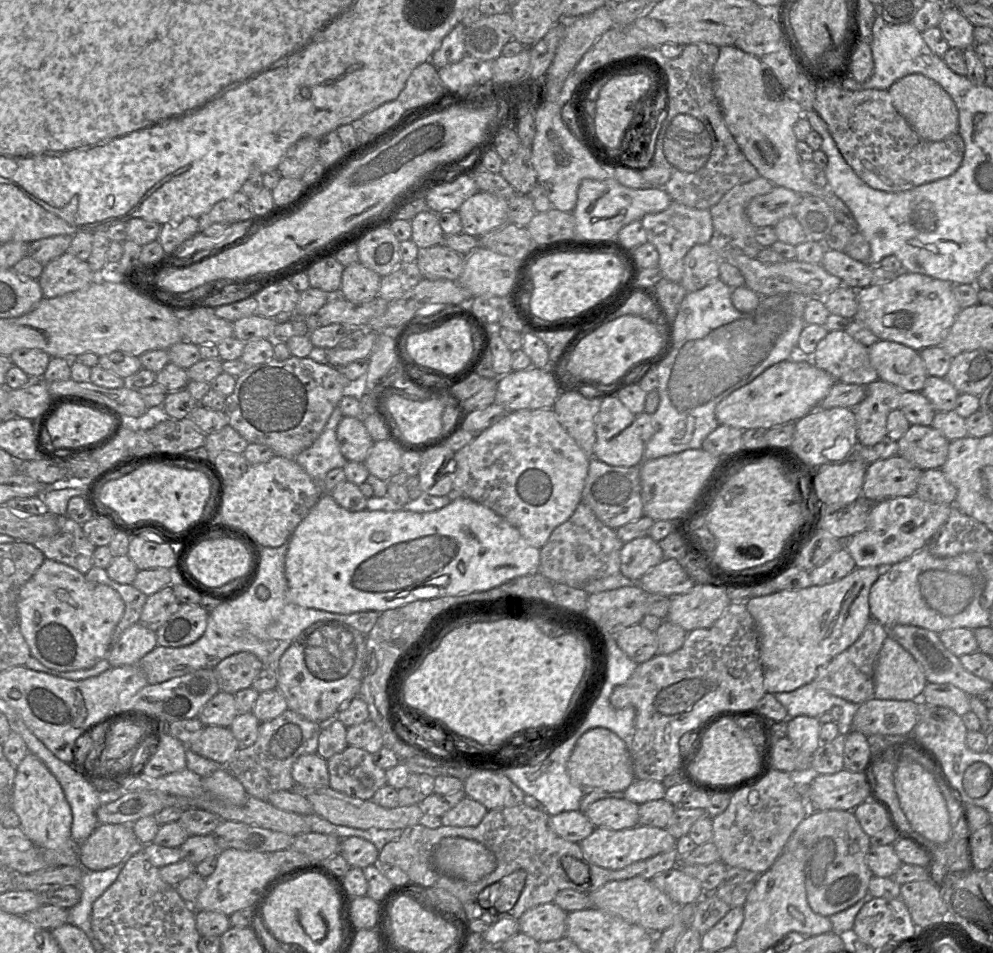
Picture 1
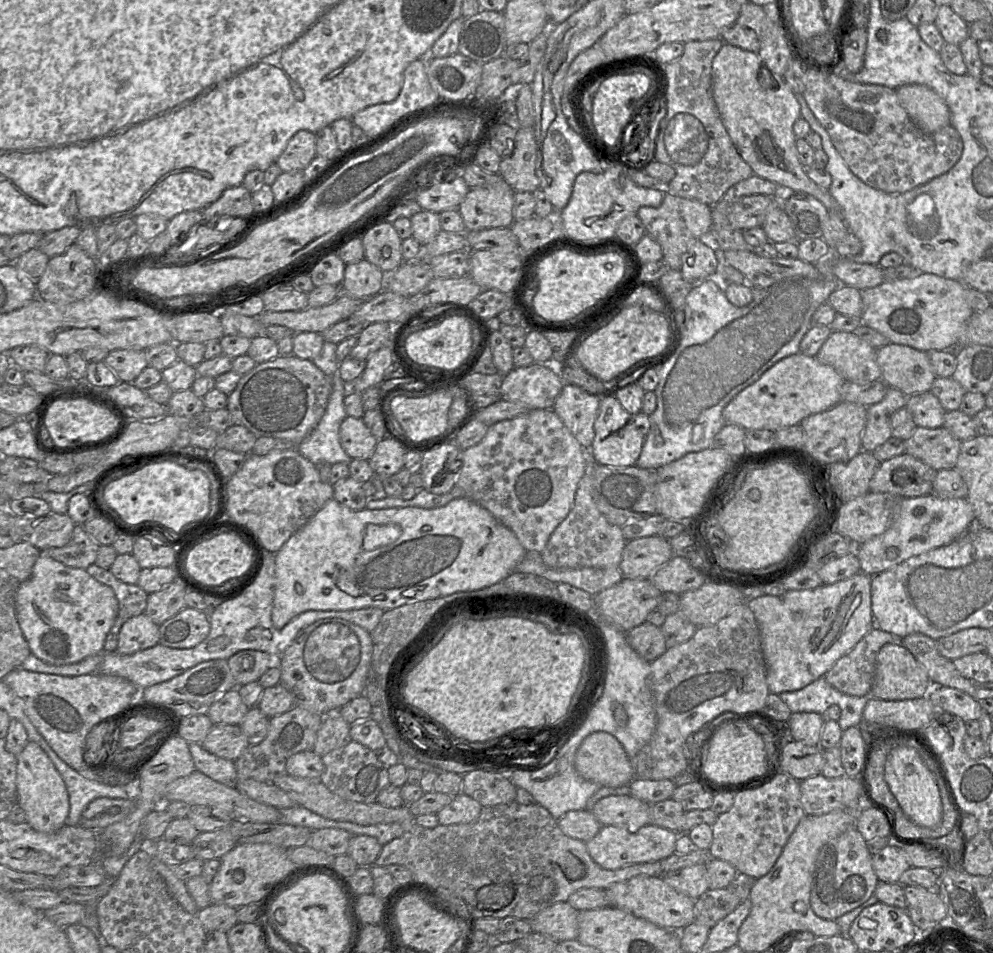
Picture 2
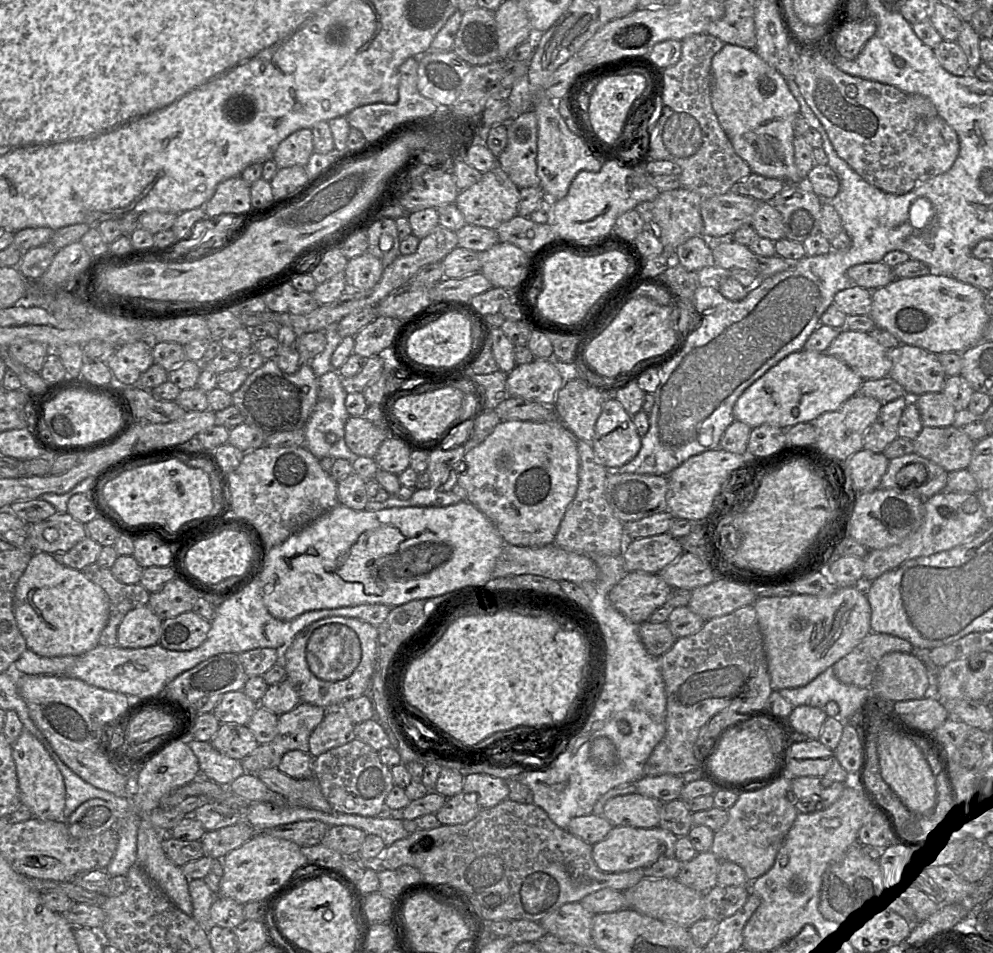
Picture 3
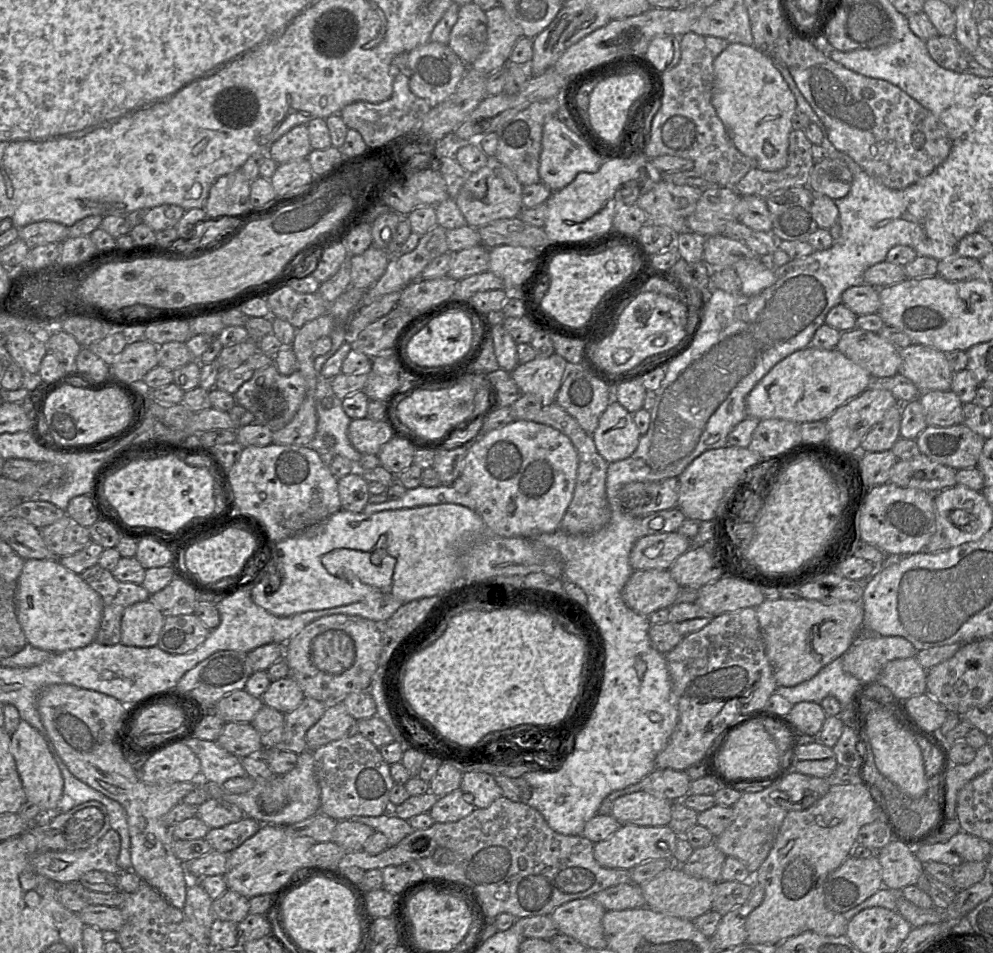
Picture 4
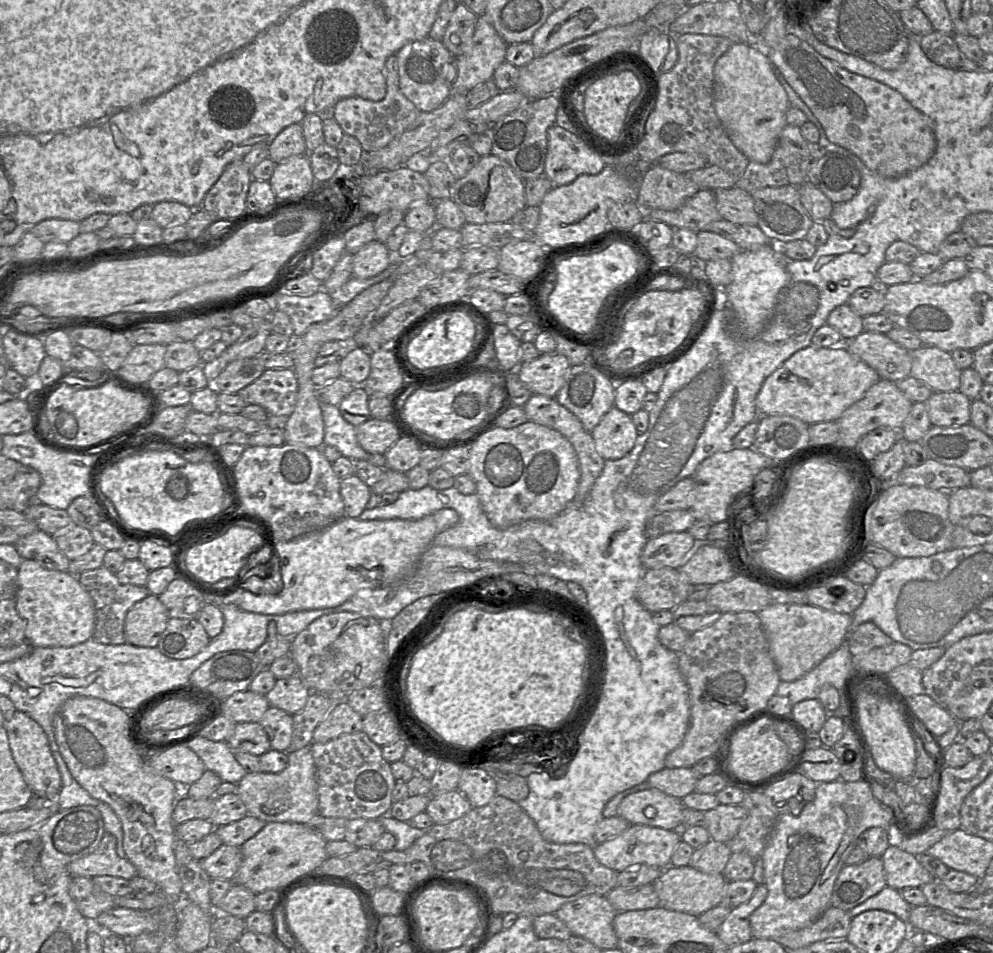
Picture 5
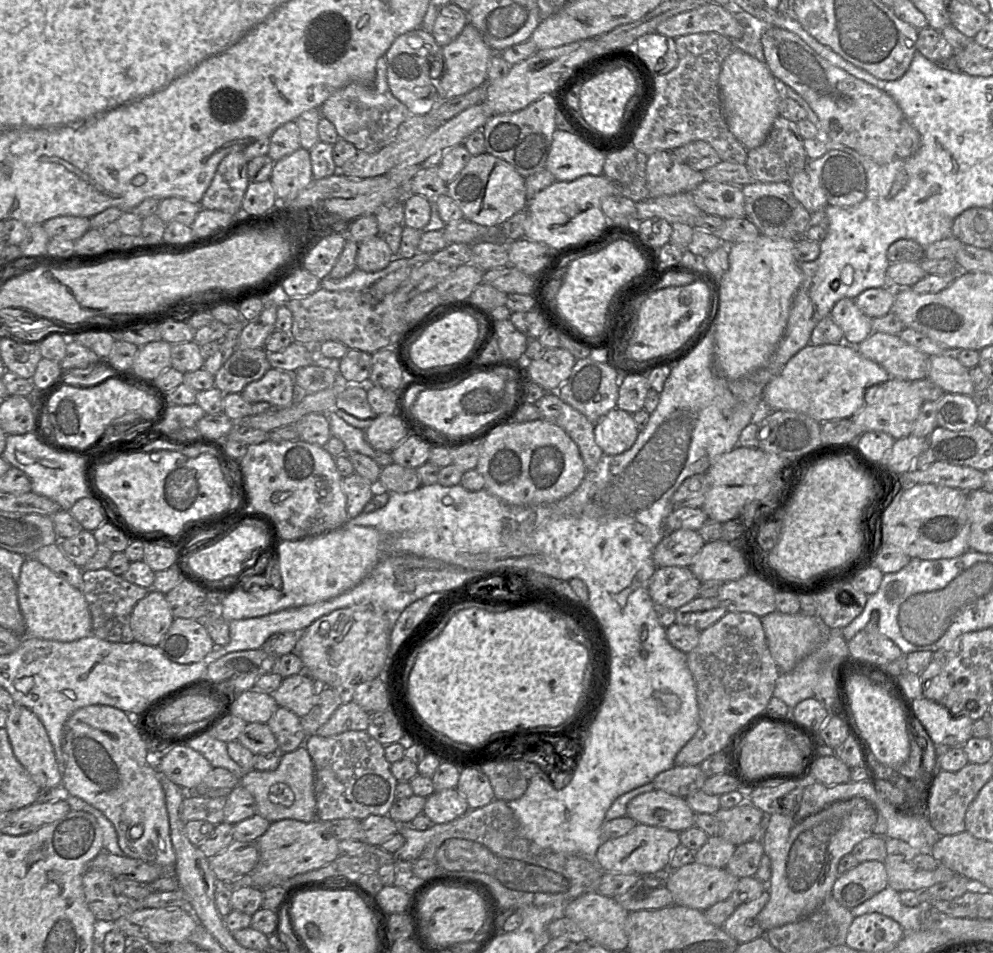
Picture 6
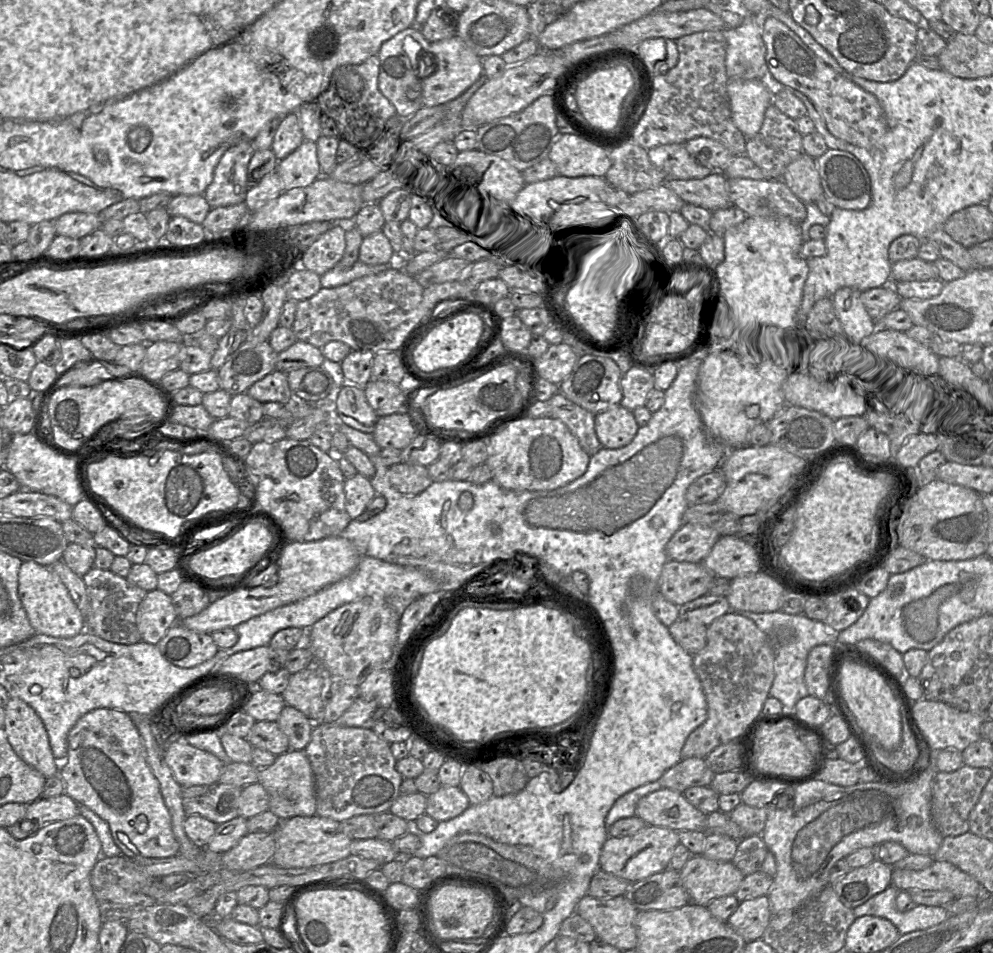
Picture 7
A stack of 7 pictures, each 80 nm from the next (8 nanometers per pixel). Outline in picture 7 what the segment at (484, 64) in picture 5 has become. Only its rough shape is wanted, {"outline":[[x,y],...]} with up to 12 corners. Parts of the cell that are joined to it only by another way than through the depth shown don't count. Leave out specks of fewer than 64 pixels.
{"outline":[[457,35],[432,42],[437,69],[421,79],[424,107],[456,99],[483,75]]}

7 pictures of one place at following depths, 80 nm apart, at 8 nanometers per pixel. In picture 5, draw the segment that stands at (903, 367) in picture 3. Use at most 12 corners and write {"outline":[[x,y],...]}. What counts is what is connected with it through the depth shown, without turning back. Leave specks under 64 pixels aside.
{"outline":[[910,351],[910,376],[933,392],[957,391],[962,370],[951,353]]}

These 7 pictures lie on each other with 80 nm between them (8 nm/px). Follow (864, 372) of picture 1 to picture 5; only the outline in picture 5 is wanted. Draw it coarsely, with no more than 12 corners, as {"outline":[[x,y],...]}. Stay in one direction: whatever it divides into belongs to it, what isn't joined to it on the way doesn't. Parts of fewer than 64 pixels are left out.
{"outline":[[883,333],[842,344],[880,379],[910,376],[910,351]]}

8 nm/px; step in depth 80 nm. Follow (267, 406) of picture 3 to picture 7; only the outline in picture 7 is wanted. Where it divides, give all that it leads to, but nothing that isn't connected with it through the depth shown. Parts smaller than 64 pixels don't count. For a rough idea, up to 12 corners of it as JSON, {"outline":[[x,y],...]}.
{"outline":[[277,369],[246,393],[261,403],[292,398],[287,373]]}

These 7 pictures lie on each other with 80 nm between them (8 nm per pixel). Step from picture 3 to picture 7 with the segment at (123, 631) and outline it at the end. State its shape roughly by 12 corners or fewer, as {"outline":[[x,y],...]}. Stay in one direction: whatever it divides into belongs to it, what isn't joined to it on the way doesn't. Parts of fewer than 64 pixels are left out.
{"outline":[[147,592],[136,611],[141,639],[157,644],[178,620],[171,596]]}

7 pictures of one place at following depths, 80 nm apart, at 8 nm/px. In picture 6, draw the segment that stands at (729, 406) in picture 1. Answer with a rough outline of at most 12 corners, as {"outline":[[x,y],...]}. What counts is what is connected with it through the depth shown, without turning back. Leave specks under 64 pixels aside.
{"outline":[[809,343],[767,384],[771,411],[851,418],[886,370]]}

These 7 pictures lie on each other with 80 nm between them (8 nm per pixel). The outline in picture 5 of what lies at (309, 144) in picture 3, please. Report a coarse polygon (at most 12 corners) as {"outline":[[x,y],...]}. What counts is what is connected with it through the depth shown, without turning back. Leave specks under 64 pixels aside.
{"outline":[[301,123],[284,128],[269,144],[278,164],[306,153]]}

